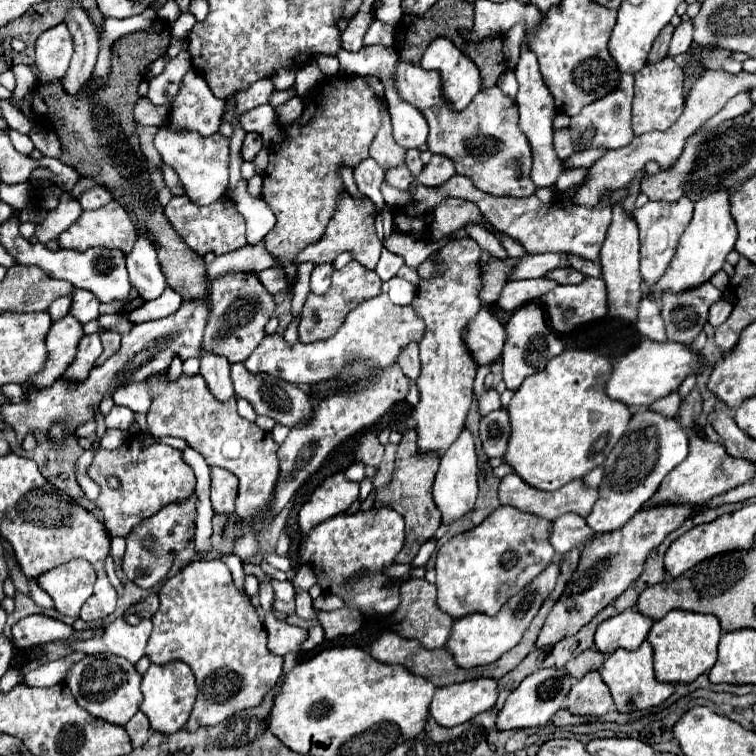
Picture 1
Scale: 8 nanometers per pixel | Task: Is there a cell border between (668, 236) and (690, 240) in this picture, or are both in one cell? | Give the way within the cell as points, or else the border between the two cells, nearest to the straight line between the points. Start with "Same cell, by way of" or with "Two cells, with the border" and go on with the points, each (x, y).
Two cells, with the border (647, 288), (655, 285), (671, 264), (679, 244), (679, 239), (693, 218), (694, 204)

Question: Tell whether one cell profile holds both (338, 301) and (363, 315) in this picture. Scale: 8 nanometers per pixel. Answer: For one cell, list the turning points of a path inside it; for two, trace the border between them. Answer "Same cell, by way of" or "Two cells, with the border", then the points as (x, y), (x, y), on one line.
Two cells, with the border (300, 340), (307, 344), (329, 339), (343, 326), (347, 315), (351, 311), (354, 311), (365, 301), (379, 296), (382, 292)

